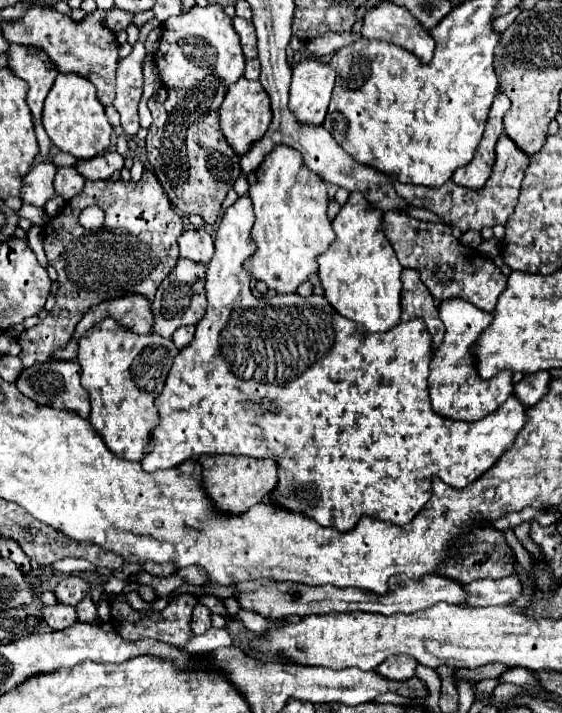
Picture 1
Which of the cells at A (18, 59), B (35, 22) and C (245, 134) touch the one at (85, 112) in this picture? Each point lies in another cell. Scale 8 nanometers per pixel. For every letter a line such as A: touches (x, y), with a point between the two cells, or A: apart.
A: touches (46, 96)
B: touches (90, 81)
C: apart

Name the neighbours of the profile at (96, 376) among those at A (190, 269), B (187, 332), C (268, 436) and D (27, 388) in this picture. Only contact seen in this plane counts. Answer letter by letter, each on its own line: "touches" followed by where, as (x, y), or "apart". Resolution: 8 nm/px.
A: touches (161, 335)
B: touches (174, 344)
C: touches (157, 407)
D: touches (83, 386)

